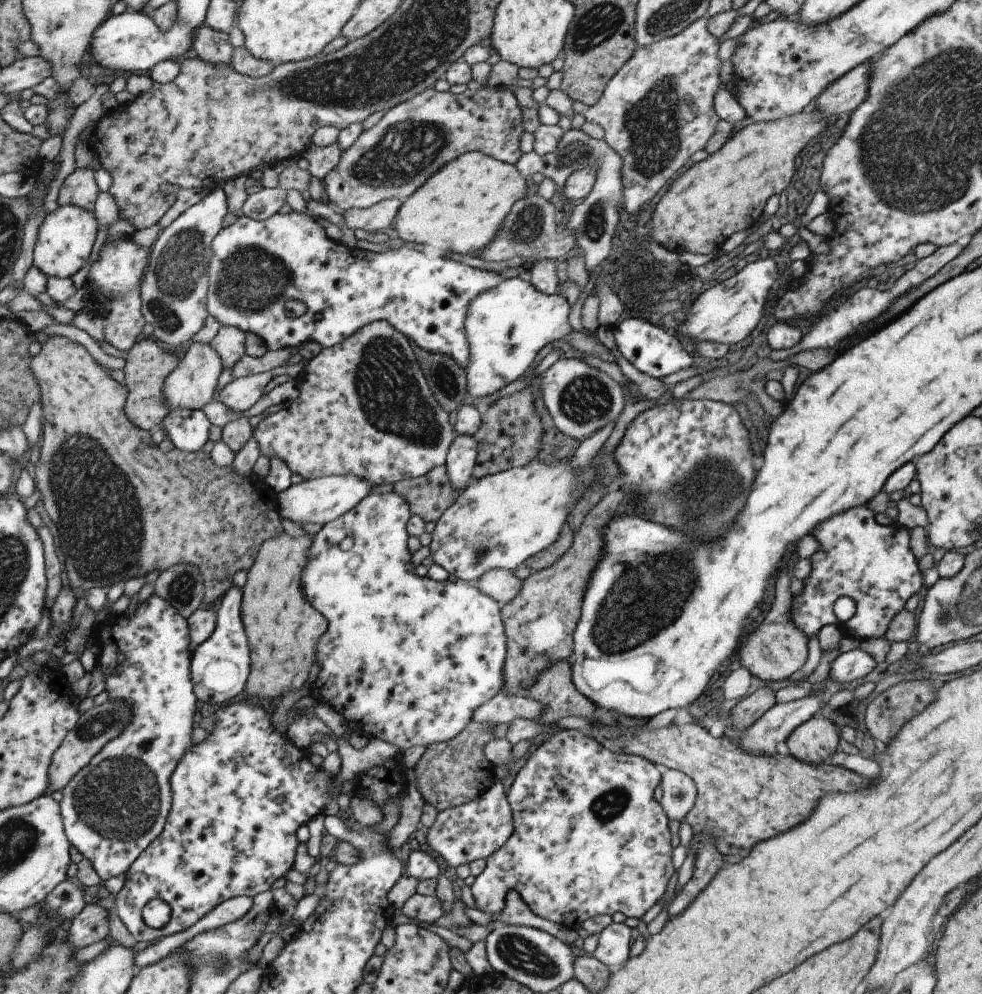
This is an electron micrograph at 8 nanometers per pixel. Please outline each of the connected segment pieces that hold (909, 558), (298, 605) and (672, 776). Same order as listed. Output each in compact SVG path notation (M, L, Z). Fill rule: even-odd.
M861 504L861 506L857 506L857 508L849 508L849 510L841 512L841 514L833 514L831 518L827 518L827 520L819 522L819 524L813 528L813 536L815 536L815 540L817 540L817 550L815 550L815 552L809 556L811 572L809 572L809 576L803 580L803 588L801 588L801 592L799 592L797 596L793 596L793 600L791 600L791 610L789 610L791 624L798 631L801 631L801 634L804 634L808 639L817 635L819 629L823 628L823 626L827 626L827 624L833 624L834 626L837 626L841 633L843 633L844 638L851 645L866 638L881 638L883 633L886 632L889 622L893 620L893 617L895 617L897 613L900 613L903 610L903 604L907 602L907 598L909 598L909 596L913 596L913 594L917 595L917 592L921 590L921 587L923 586L922 573L919 571L919 569L917 569L917 560L913 556L908 544L908 540L910 539L910 529L906 529L904 526L897 524L895 524L893 527L891 525L879 525L877 522L875 522L874 516L874 512L869 508L869 506L867 506L867 504L865 504L865 506ZM840 596L848 596L851 598L855 607L853 615L844 623L838 622L833 615L833 611L831 611L833 602L835 602L835 600L837 600L837 598Z
M284 532L279 534L277 537L266 540L259 548L258 553L255 555L253 566L249 567L249 570L246 570L246 579L244 585L242 586L242 597L240 600L240 619L243 622L243 628L245 628L245 636L247 636L247 644L249 644L249 652L250 654L250 669L248 672L247 680L245 681L243 692L245 692L245 696L252 696L253 698L257 698L257 700L273 700L273 698L279 698L277 702L279 702L281 696L285 696L287 692L293 692L298 688L301 688L304 682L307 680L307 672L309 672L309 667L312 665L312 660L314 659L314 652L316 649L317 641L320 636L327 630L327 621L317 610L315 610L304 598L301 592L300 587L300 572L302 566L306 561L306 552L308 551L310 542L312 541L313 536L304 534L300 538L293 539L286 535Z
M667 769L660 774L659 784L662 790L659 804L668 820L683 820L696 799L693 781L680 770Z

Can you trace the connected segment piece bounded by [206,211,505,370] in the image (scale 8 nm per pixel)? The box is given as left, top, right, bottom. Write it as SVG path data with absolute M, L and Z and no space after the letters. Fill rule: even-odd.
M290 211L286 214L272 214L269 218L262 221L251 220L245 215L237 217L233 224L222 228L213 237L210 244L211 254L207 258L207 286L208 292L206 293L206 307L208 315L216 318L221 325L231 325L241 329L244 334L246 332L253 332L255 336L258 336L264 344L267 351L278 351L285 347L299 348L303 342L311 341L318 343L322 349L332 347L337 343L343 342L346 338L349 338L352 333L359 330L362 326L375 321L388 322L398 333L406 336L410 342L416 344L428 353L447 355L453 359L453 362L460 366L463 370L466 368L466 364L469 358L469 345L466 339L464 331L464 320L466 319L466 310L469 303L482 292L488 291L490 288L497 286L505 279L499 275L499 273L491 270L480 270L479 268L469 267L464 263L453 261L447 257L438 257L436 259L429 259L427 256L421 253L420 249L411 249L402 247L399 249L392 249L388 247L382 248L370 248L364 245L348 247L344 243L334 241L325 235L325 232L313 219L303 212ZM296 298L301 300L307 307L305 313L298 318L286 318L285 304L286 299Z

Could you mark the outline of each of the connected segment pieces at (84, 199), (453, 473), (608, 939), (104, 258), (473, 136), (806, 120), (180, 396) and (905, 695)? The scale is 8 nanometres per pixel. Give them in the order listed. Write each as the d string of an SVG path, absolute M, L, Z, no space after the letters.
M75 168L61 182L56 202L59 207L75 205L83 210L93 212L93 202L99 193L93 180L93 171L89 168Z
M457 435L449 445L444 462L450 483L459 492L470 483L477 456L477 443L472 436Z
M610 923L597 935L596 949L591 955L607 966L619 966L629 956L631 929L624 923Z
M129 238L123 241L117 241L113 246L105 246L99 250L99 256L93 264L91 264L88 274L85 278L88 286L83 287L87 290L88 298L94 297L99 291L105 296L106 300L100 303L100 308L97 313L105 320L103 338L117 350L128 352L129 349L136 343L137 336L141 334L141 329L145 326L144 318L140 311L140 283L142 276L148 264L148 251L145 248L139 248Z
M487 84L475 91L465 89L464 92L458 95L450 91L437 91L433 89L433 87L415 93L411 98L405 99L403 102L397 103L390 109L387 109L374 126L371 126L371 128L365 131L361 131L361 134L340 154L339 160L334 164L334 167L322 178L323 200L334 209L342 212L352 208L364 209L380 200L391 199L392 197L401 196L401 198L407 198L422 182L425 182L425 179L430 174L440 169L440 166L452 161L453 158L457 158L460 154L465 154L469 151L479 151L495 160L513 165L521 156L518 150L518 144L519 136L524 132L521 127L520 108L521 107L517 105L517 100L513 93L509 92L505 87L490 87Z
M813 102L805 105L798 113L775 119L774 121L759 121L741 128L727 139L715 152L707 155L701 162L692 164L681 172L667 188L666 192L653 204L653 210L648 219L651 230L648 229L647 241L657 242L675 254L691 252L691 254L709 254L719 250L719 246L733 234L750 228L761 216L765 202L772 194L783 192L793 176L793 160L799 151L813 136L817 136L824 128L825 117L814 110Z
M194 342L182 355L177 366L168 374L162 388L168 412L174 408L200 409L212 401L217 376L221 374L222 364L219 355L209 343Z
M911 679L894 684L875 696L866 707L864 723L867 732L875 740L879 740L883 746L887 746L895 738L899 728L905 722L909 722L913 716L923 712L925 706L929 706L933 700L935 700L935 690L933 690L931 682L927 682L926 679Z

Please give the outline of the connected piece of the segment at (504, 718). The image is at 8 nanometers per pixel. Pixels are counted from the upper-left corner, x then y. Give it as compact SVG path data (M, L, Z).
M497 692L471 713L470 720L475 723L483 721L500 723L523 718L533 722L540 716L543 708L543 704L535 699L528 699L521 695L508 697L503 692Z

